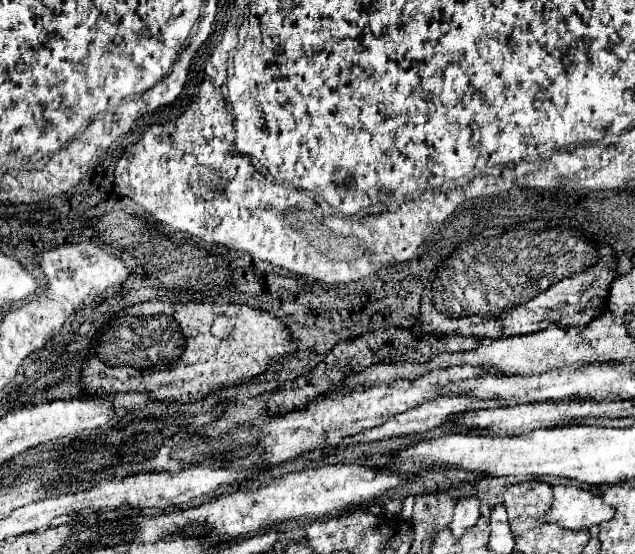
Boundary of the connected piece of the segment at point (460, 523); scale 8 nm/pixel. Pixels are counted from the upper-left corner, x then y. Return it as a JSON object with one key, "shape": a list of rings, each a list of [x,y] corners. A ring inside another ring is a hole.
{"shape":[[[459,498],[453,518],[449,522],[449,530],[453,538],[461,538],[467,528],[471,528],[479,520],[479,502],[475,498]]]}

